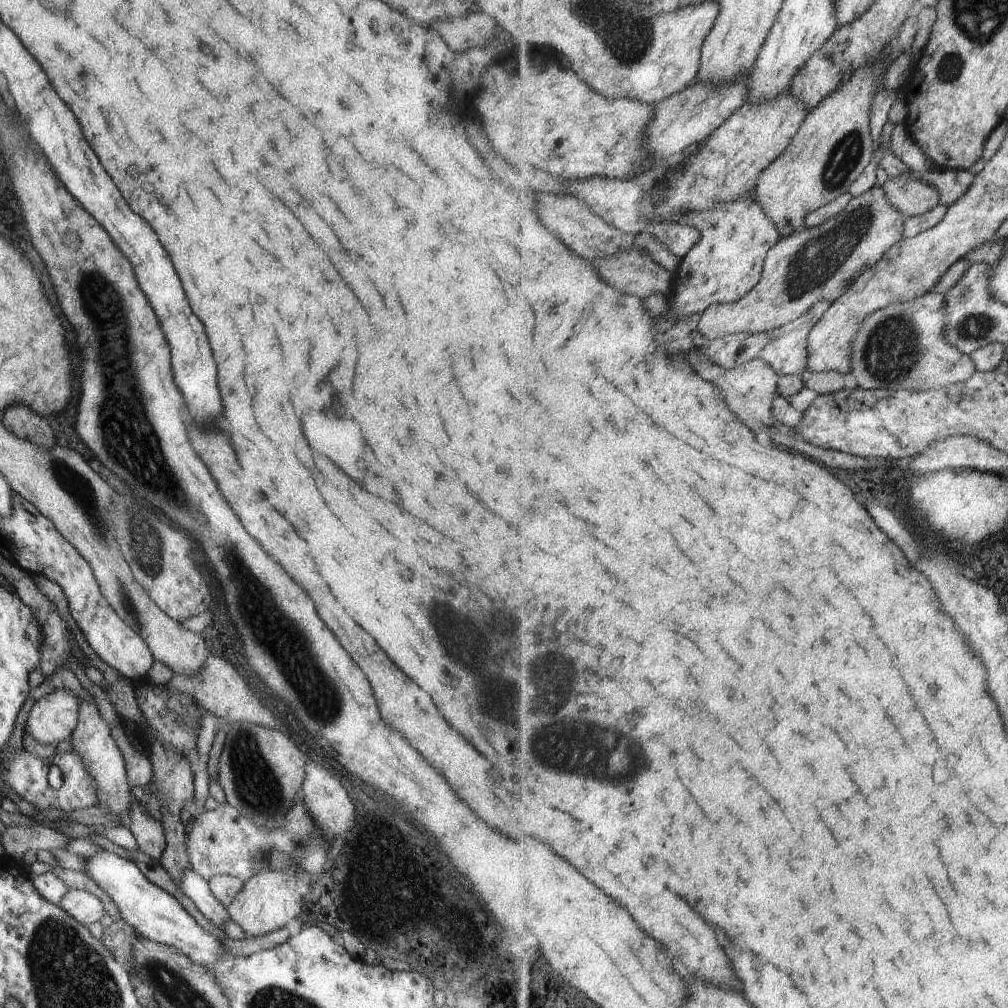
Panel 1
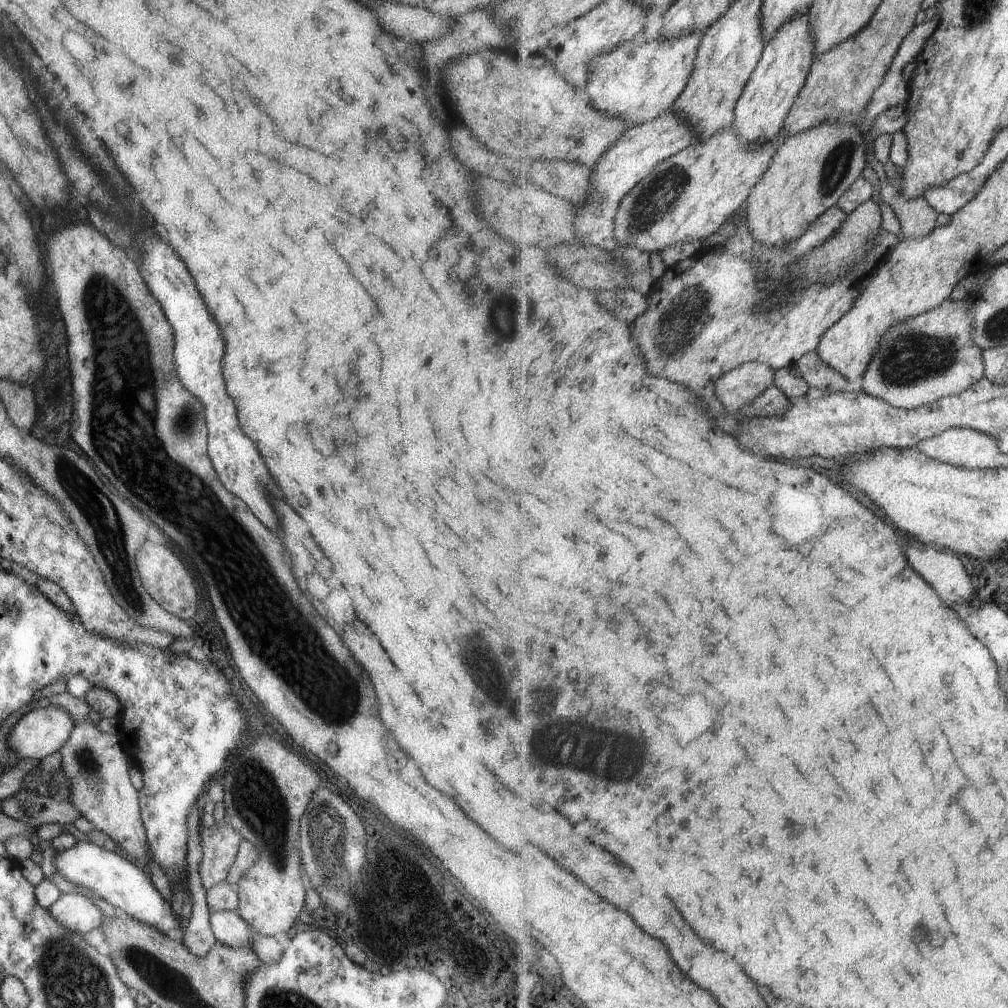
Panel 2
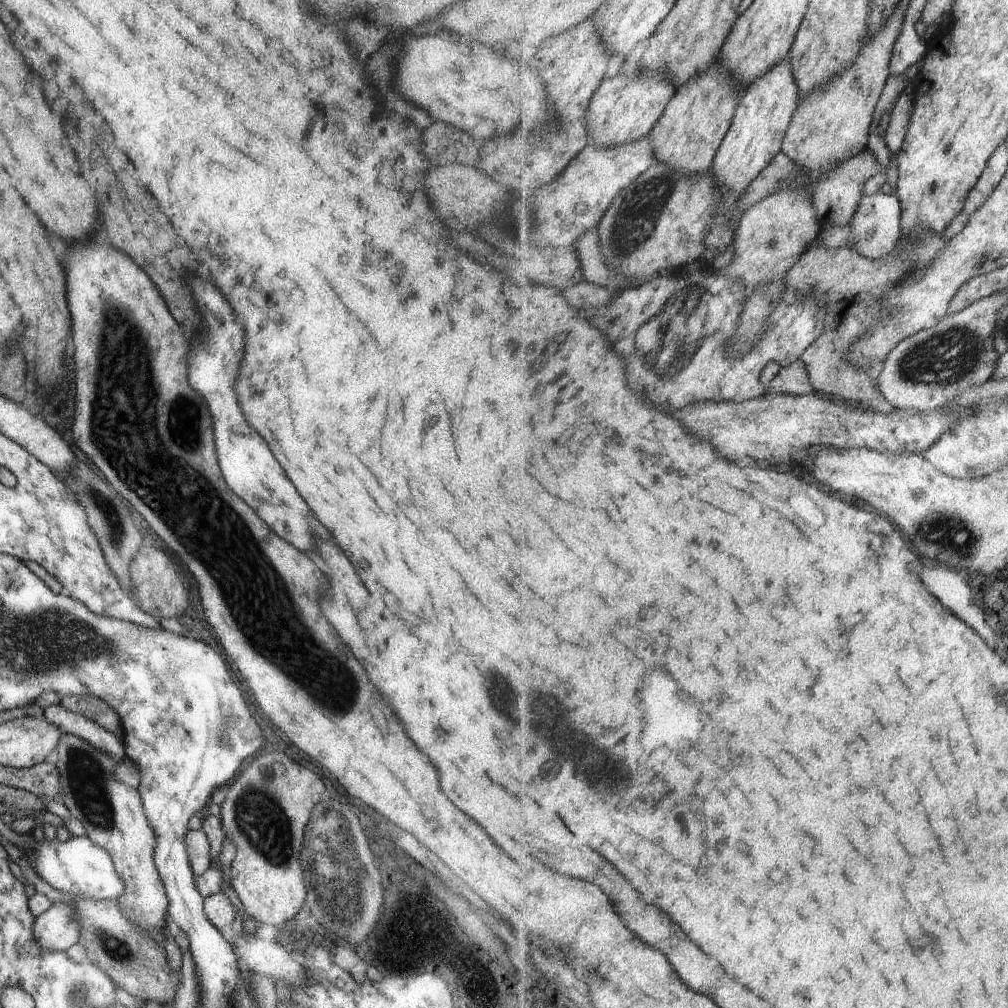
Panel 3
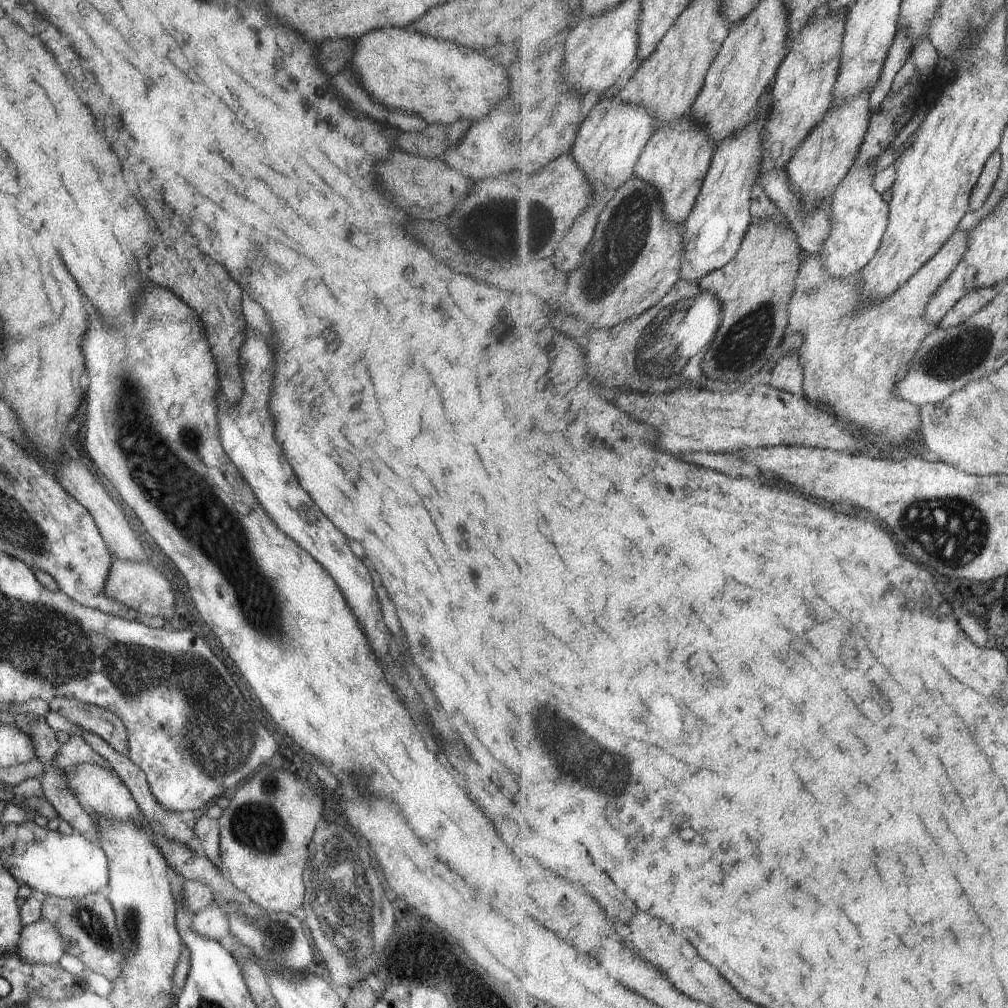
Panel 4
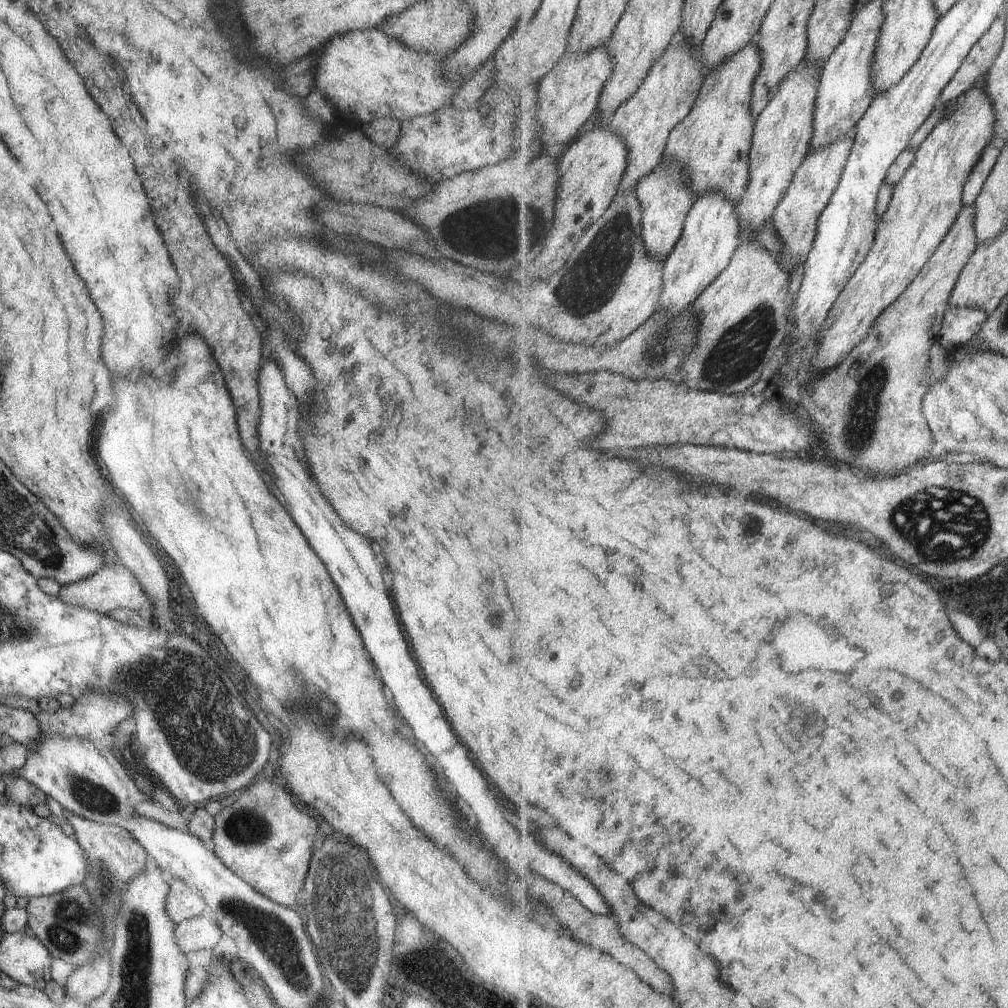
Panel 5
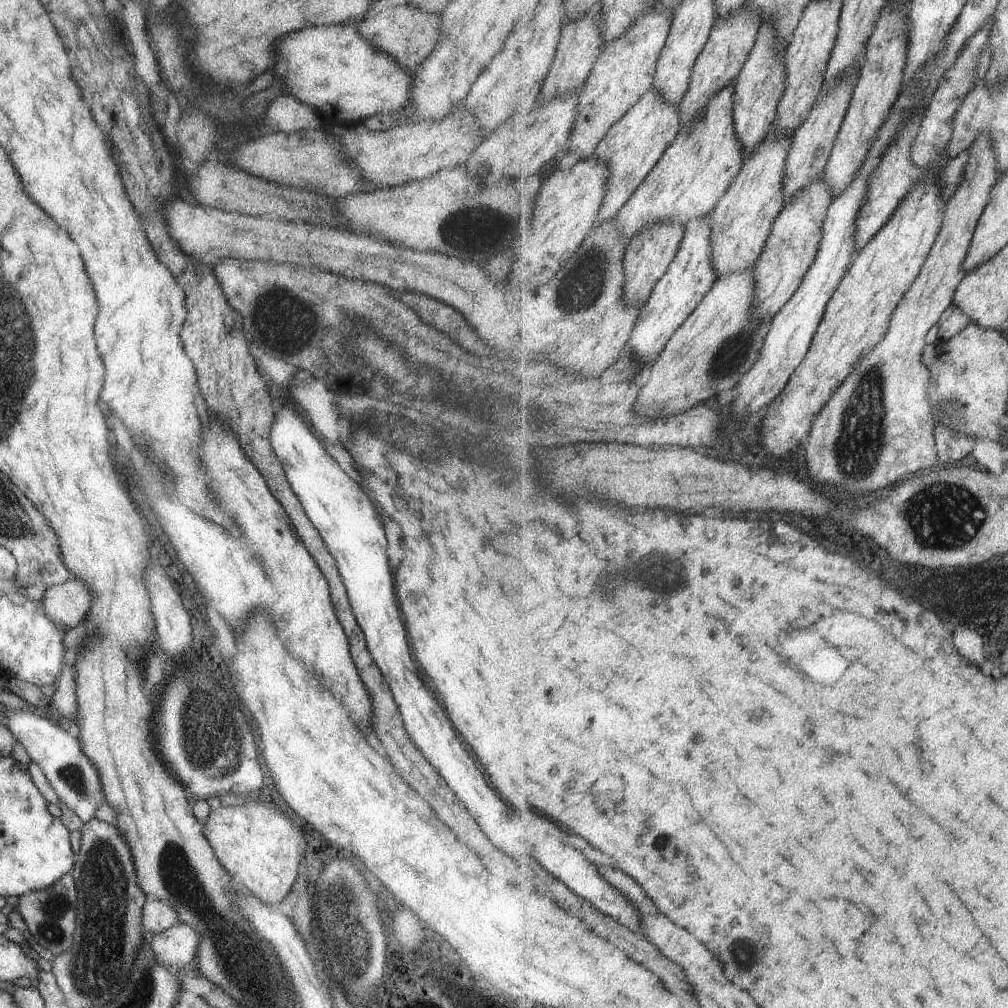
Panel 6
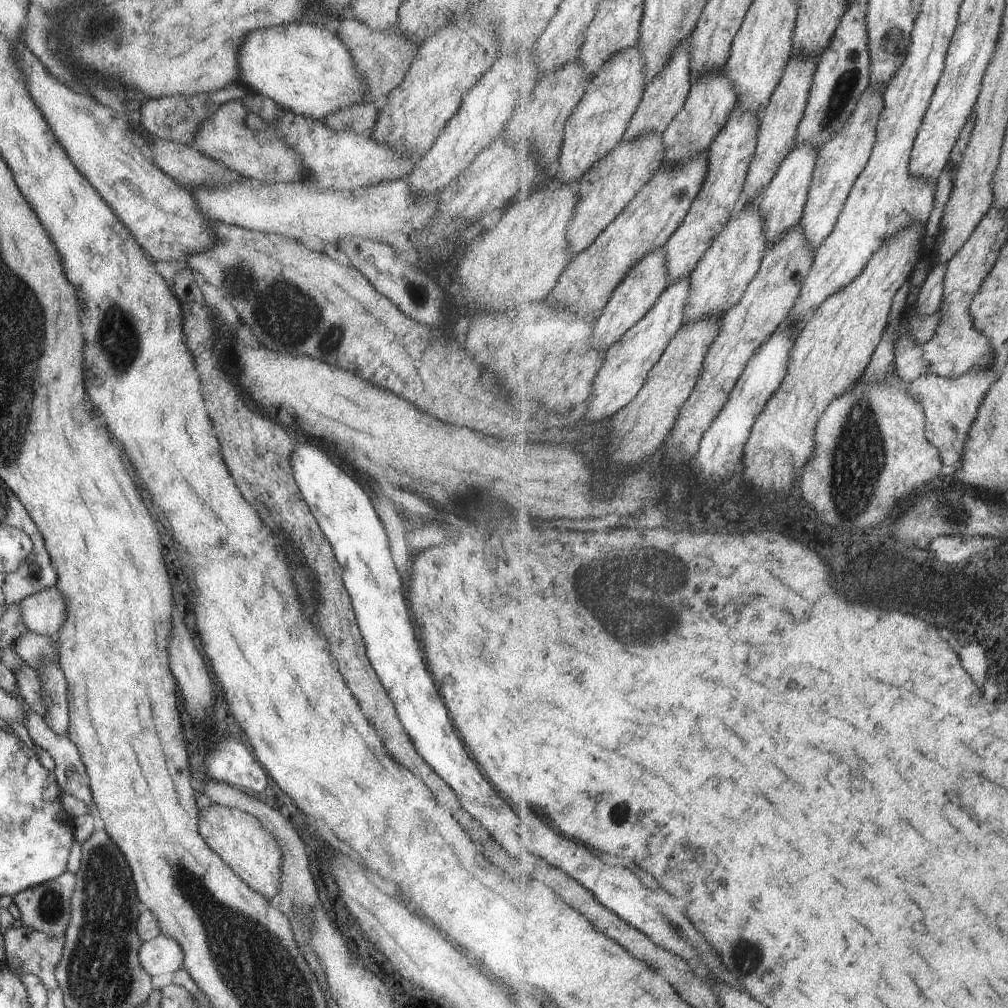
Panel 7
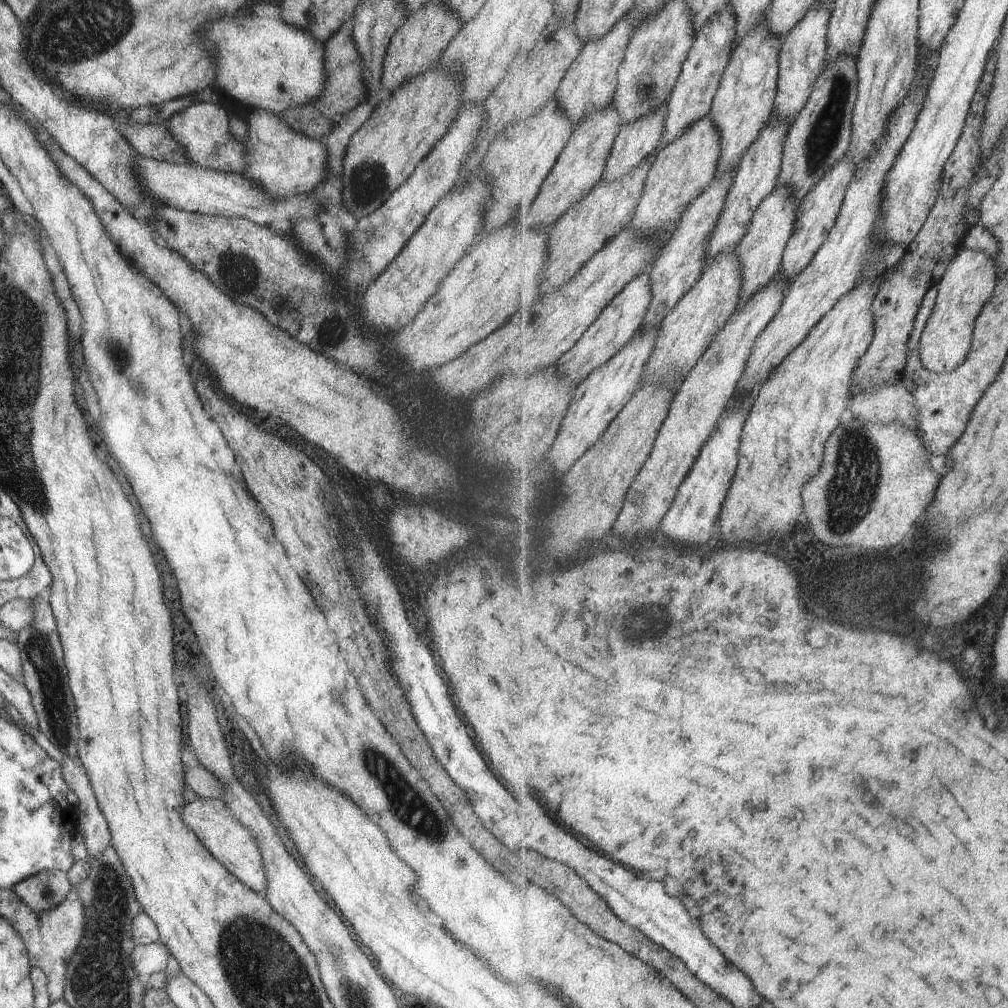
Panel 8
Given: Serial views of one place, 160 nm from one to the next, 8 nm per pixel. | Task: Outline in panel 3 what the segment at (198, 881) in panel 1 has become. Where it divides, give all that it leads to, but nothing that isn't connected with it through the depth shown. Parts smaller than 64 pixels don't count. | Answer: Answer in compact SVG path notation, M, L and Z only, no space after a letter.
M239 932L230 940L230 945L235 950L237 961L245 964L253 973L269 978L273 982L283 980L286 987L295 986L303 982L303 972L299 960L293 960L293 952L283 948L275 941L266 941L257 934Z

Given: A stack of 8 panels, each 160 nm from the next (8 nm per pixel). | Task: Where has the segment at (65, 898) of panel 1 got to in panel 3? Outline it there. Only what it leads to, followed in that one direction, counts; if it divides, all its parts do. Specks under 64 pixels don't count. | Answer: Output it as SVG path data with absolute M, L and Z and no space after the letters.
M53 903L35 917L33 936L43 950L65 951L79 940L81 926L71 904Z

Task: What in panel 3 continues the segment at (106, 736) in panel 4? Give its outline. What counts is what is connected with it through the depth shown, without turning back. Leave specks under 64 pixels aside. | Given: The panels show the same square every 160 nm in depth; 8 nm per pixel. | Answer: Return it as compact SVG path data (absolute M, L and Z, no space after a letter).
M66 695L61 696L59 704L63 704L67 710L77 712L93 722L103 726L105 730L113 732L115 736L121 736L121 726L118 715L113 708L99 698L90 695Z

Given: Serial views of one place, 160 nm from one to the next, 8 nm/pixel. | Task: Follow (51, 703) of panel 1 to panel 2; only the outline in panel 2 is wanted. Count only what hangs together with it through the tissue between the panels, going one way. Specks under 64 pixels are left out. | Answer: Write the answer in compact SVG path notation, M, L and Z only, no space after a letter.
M53 705L31 709L13 725L8 734L8 746L18 759L40 761L58 751L75 726L65 711Z

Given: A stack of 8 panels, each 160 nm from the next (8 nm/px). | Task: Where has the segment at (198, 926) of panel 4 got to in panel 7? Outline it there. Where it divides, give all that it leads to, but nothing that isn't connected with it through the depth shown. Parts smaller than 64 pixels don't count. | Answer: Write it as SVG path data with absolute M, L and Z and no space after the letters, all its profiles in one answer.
M159 934L145 940L139 948L139 964L149 974L152 990L161 990L171 984L172 973L181 968L183 954L177 942Z

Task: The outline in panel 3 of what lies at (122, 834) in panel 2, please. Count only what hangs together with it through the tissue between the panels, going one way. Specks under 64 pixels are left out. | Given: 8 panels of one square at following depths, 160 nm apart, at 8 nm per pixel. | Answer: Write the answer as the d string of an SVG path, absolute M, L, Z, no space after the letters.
M73 734L59 736L52 759L58 771L60 801L83 825L85 837L109 854L117 876L125 882L123 894L115 901L119 910L151 938L163 939L163 927L168 921L167 900L153 864L155 836L147 823L137 788L117 782L113 778L117 762Z

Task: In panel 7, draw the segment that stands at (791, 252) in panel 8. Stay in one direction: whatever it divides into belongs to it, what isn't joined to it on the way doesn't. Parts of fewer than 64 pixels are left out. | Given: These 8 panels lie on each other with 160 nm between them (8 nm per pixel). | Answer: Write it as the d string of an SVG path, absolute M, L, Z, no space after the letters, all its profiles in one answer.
M870 84L869 88L863 92L863 96L857 100L853 116L849 118L845 128L820 152L809 200L800 221L801 230L815 251L835 230L855 182L868 166L873 148L875 148L877 126L883 110L885 110L885 91L875 88L875 84Z

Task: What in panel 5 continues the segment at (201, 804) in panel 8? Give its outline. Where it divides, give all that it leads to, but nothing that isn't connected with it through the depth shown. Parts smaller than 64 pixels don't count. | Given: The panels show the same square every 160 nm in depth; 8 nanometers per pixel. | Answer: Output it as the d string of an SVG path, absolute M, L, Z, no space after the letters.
M267 780L248 783L230 806L214 816L214 822L211 842L217 859L261 896L284 907L293 906L312 858L317 822L299 810L281 786Z

